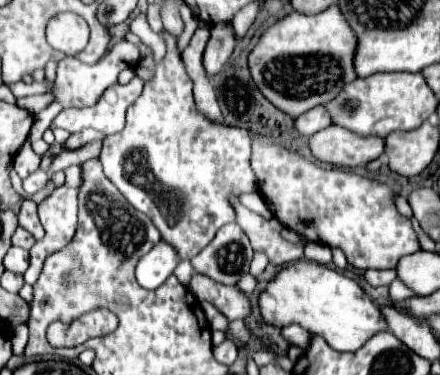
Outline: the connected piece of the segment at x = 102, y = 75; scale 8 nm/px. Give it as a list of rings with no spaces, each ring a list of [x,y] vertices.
[[[117,42],[97,64],[83,64],[79,62],[77,58],[71,58],[67,56],[65,60],[59,62],[59,68],[57,68],[57,78],[55,78],[55,102],[49,104],[45,110],[41,110],[37,116],[35,116],[35,122],[33,122],[33,128],[31,128],[31,134],[29,134],[29,142],[35,142],[43,136],[43,132],[51,126],[51,122],[55,120],[55,116],[63,110],[63,108],[83,108],[83,106],[93,106],[99,96],[111,86],[117,82],[117,76],[123,68],[133,68],[139,64],[139,58],[141,58],[141,52],[139,52],[139,46],[137,44],[131,44],[131,42]]]

